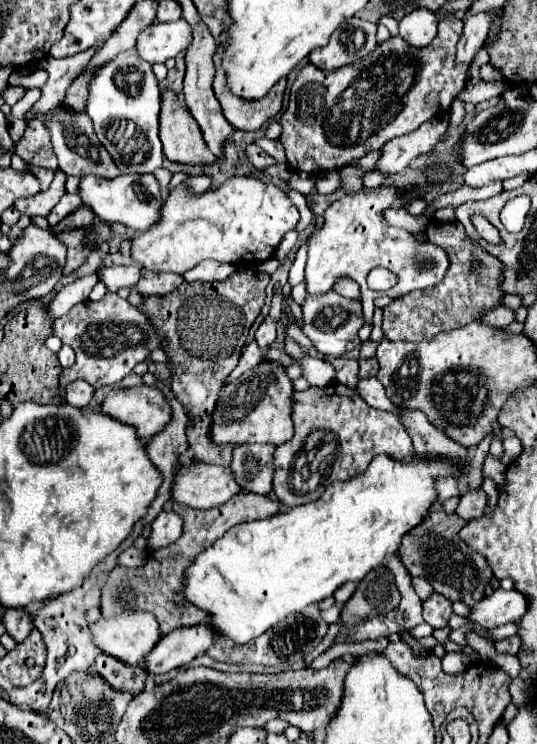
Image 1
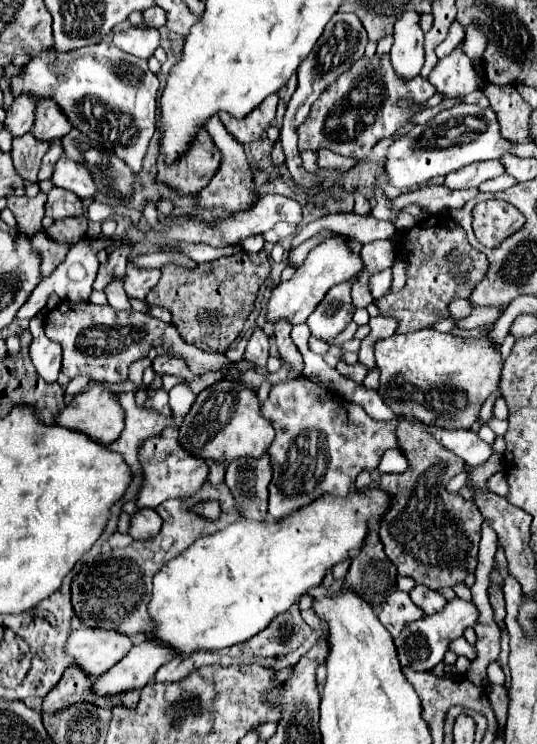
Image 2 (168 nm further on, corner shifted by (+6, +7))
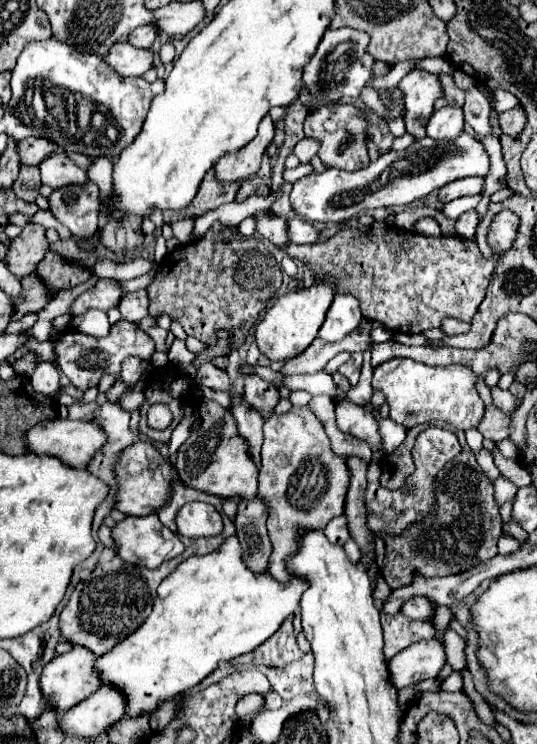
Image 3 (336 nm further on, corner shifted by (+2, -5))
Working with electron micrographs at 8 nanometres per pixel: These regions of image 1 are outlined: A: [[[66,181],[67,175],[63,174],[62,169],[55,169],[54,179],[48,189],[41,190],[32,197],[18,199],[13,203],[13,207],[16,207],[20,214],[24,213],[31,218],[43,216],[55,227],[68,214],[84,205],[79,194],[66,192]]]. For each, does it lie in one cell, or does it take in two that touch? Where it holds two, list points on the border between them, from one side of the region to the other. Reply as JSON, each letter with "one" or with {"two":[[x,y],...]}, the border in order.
{"A":{"two":[[66,193],[57,201],[45,218]]}}

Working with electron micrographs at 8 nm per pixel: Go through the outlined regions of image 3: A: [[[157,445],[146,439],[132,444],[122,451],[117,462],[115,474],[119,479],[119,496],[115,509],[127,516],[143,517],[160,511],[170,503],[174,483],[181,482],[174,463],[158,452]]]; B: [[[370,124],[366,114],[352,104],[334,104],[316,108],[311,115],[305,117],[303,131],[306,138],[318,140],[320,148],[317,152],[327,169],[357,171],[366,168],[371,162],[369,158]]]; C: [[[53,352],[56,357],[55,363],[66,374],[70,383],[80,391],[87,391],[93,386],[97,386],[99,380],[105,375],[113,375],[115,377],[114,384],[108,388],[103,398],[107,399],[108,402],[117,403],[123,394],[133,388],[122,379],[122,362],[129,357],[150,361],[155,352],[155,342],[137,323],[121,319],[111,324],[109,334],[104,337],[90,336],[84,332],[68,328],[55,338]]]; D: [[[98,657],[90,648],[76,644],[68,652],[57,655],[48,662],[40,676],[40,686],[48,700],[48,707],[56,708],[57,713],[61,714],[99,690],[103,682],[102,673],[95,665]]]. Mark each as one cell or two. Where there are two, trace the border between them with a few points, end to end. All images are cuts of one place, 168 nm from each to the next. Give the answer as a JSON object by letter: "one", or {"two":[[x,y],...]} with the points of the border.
{"A":"one","B":"one","C":"one","D":"one"}

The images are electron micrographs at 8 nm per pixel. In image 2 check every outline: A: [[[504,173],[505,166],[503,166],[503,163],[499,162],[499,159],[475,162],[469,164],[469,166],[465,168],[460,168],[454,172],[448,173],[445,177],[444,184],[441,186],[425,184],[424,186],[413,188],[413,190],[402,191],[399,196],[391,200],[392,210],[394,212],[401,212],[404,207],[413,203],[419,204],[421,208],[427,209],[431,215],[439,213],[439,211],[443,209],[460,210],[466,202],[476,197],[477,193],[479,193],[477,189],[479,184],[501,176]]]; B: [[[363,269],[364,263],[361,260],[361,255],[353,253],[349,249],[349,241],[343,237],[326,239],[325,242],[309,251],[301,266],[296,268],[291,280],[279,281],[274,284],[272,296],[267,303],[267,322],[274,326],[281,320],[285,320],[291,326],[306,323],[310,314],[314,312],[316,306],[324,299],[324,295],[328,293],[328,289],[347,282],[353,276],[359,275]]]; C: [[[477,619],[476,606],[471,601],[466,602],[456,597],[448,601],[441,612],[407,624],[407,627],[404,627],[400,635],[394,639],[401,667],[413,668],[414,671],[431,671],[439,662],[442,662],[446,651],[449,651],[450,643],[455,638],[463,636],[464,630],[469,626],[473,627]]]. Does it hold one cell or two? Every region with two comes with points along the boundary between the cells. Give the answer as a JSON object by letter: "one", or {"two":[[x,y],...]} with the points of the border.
{"A":{"two":[[443,185],[451,189],[476,187]]},"B":"one","C":"one"}

